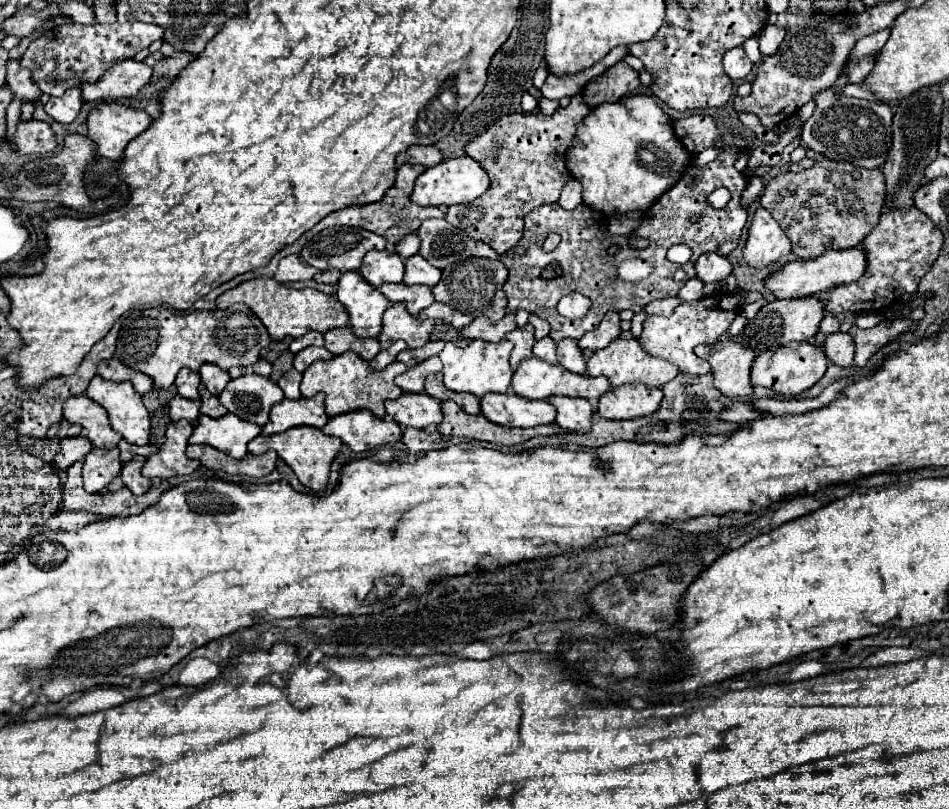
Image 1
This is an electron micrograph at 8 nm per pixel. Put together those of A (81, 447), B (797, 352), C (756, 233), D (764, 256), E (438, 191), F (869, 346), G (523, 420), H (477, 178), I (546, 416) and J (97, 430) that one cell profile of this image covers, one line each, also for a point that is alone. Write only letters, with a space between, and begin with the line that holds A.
A
B
C D
E H
F
G I
J

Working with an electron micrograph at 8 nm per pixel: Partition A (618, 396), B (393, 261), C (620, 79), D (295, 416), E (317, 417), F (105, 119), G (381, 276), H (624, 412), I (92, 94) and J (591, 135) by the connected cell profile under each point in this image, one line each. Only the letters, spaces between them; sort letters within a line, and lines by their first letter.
A H
B G
C
D E
F
I
J

